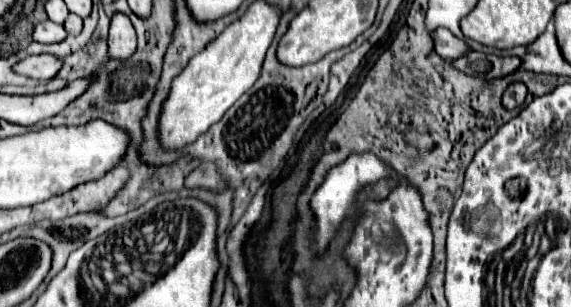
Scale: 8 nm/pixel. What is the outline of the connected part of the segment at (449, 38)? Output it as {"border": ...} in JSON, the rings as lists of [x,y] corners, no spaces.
{"border":[[[436,29],[432,37],[434,37],[436,53],[444,59],[458,59],[460,55],[468,55],[468,51],[472,51],[462,39],[452,35],[448,29]]]}

